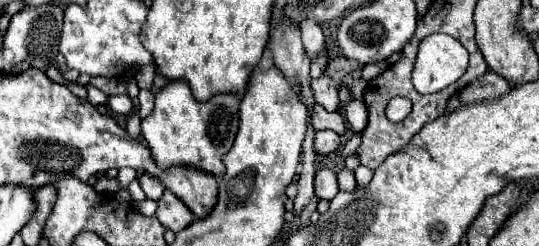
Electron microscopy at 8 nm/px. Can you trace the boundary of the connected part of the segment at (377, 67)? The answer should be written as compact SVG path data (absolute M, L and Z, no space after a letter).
M386 61L365 65L362 68L362 77L369 82L373 78L383 73L388 67L389 65Z

